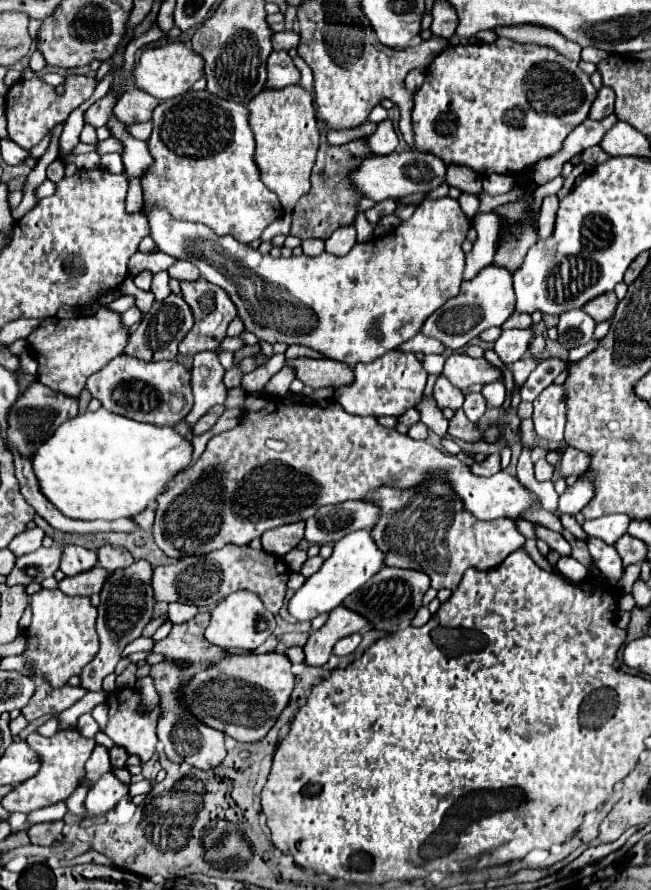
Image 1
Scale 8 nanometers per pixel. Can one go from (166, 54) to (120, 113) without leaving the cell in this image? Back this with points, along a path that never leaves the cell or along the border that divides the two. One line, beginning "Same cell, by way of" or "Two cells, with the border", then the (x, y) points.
Two cells, with the border (134, 87), (138, 87), (140, 90), (147, 91), (148, 94), (153, 95), (153, 97), (156, 97), (160, 102)

